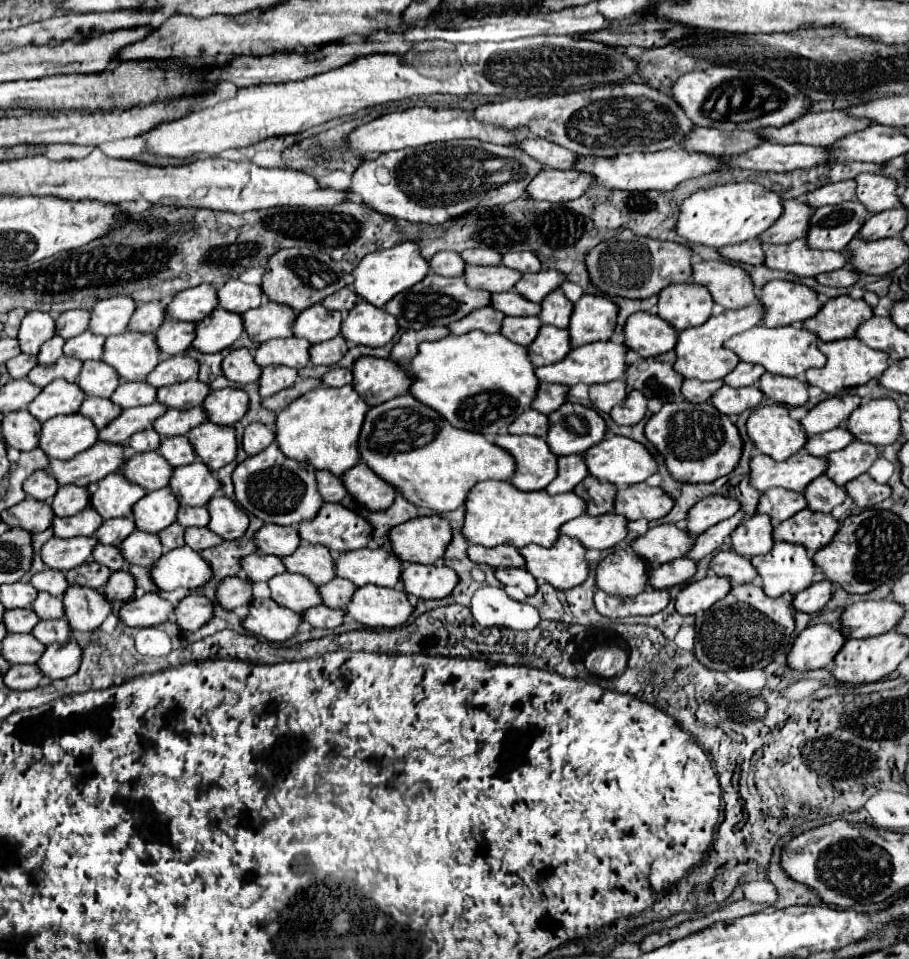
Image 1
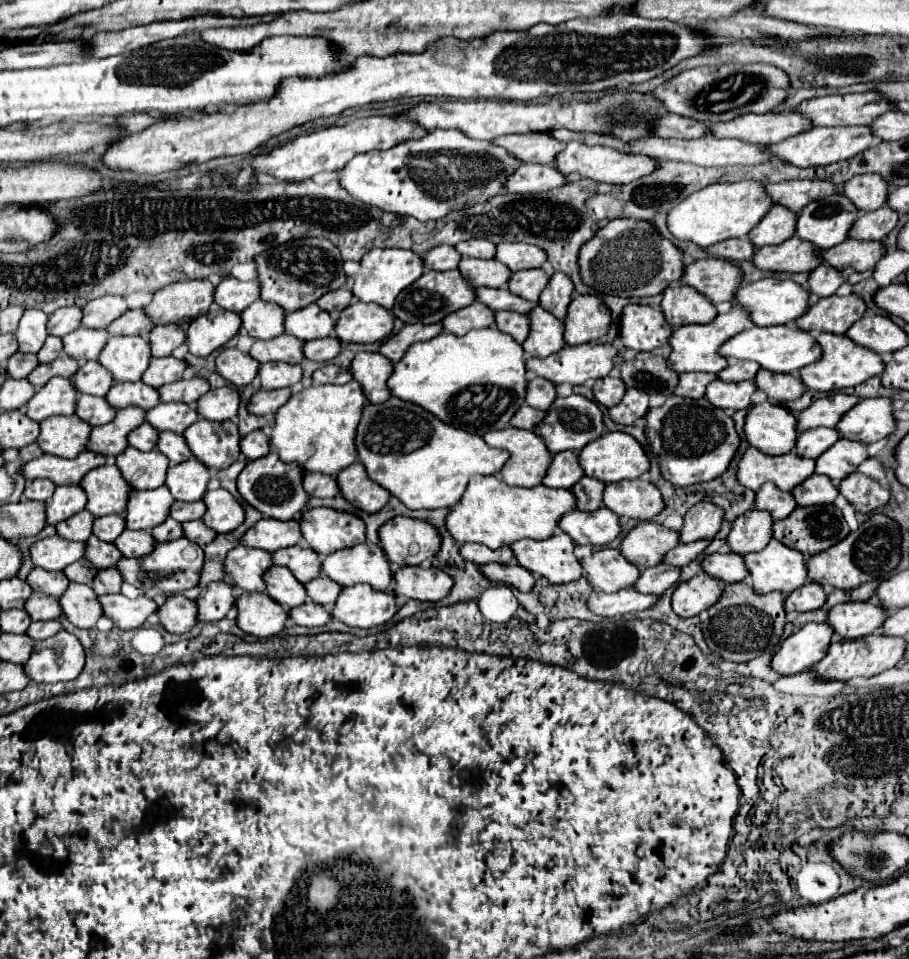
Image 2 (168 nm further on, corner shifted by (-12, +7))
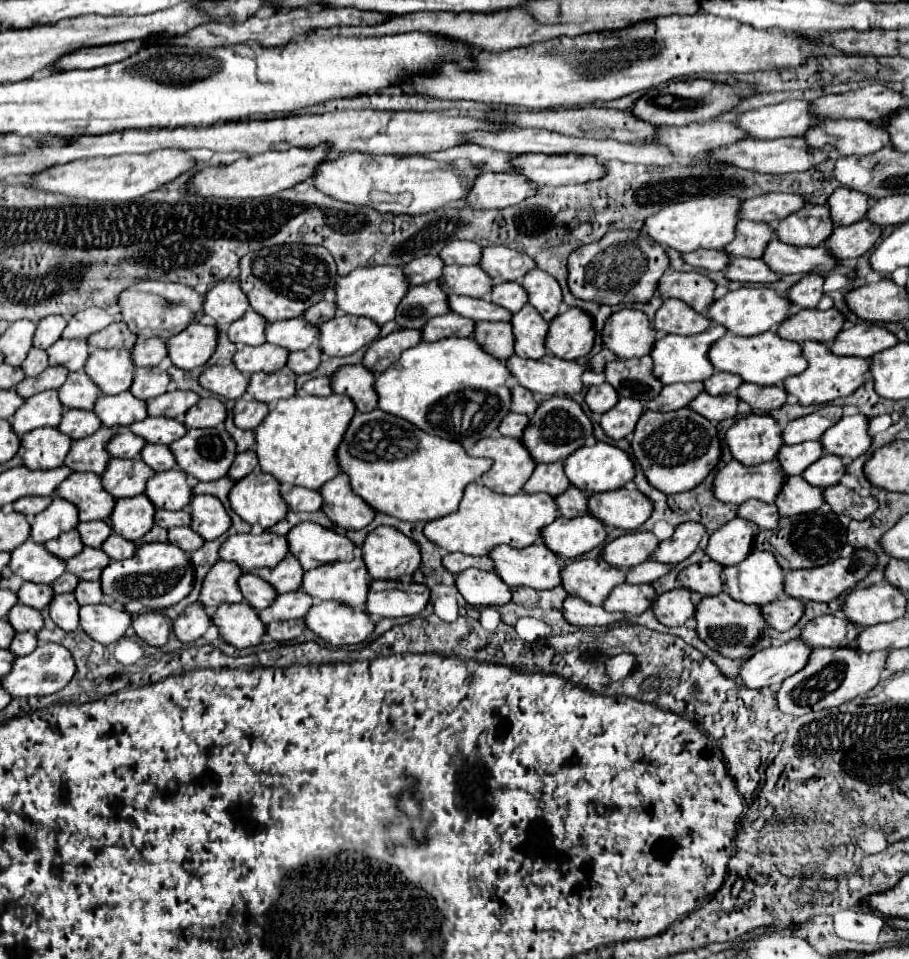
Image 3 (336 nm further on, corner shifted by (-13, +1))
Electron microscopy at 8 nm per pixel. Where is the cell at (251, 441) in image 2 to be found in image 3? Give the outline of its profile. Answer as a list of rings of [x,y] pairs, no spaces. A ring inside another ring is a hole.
[[[250,451],[248,453],[238,453],[234,463],[228,469],[228,479],[238,481],[238,479],[246,477],[248,473],[252,473],[256,467],[258,467],[258,459],[254,457],[254,453],[250,453]]]

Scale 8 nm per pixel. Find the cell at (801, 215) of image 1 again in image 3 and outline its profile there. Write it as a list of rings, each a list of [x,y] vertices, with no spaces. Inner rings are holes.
[[[738,221],[736,237],[732,243],[724,247],[730,257],[762,257],[762,245],[770,241],[770,227],[768,225],[754,225],[754,221]]]

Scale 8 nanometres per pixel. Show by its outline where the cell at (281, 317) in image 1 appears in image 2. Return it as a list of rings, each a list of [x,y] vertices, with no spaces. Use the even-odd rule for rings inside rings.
[[[259,299],[241,313],[241,319],[253,339],[273,339],[285,333],[285,311],[277,303]]]

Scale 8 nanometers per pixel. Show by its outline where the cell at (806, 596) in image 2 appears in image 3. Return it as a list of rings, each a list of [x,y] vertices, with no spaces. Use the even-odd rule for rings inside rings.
[[[782,595],[776,601],[764,605],[760,611],[768,627],[776,631],[788,631],[802,617],[802,609],[804,609],[802,601],[794,601],[792,597]]]

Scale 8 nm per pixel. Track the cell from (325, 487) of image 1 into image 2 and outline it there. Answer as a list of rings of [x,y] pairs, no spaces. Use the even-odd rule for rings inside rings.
[[[307,473],[305,475],[305,489],[311,497],[335,497],[339,495],[339,487],[333,475],[321,473]]]

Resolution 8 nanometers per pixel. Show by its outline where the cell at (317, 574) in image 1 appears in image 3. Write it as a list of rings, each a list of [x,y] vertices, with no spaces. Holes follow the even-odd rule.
[[[284,557],[276,567],[272,569],[260,569],[258,577],[262,577],[266,583],[274,587],[276,593],[290,593],[298,589],[298,581],[302,581],[304,569],[294,561],[294,557]]]

